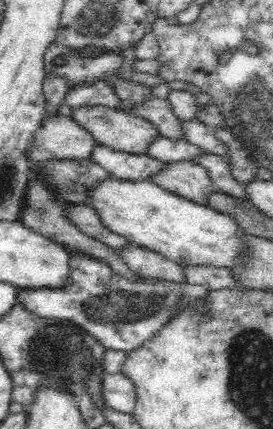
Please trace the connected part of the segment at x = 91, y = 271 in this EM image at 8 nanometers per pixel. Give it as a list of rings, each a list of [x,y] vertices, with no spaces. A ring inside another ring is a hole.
[[[89,256],[71,257],[71,282],[60,289],[18,289],[18,302],[39,316],[72,320],[93,335],[105,348],[131,352],[153,338],[174,316],[185,309],[206,317],[210,313],[208,296],[213,288],[136,276],[129,279],[107,263]]]

